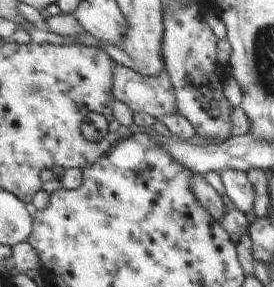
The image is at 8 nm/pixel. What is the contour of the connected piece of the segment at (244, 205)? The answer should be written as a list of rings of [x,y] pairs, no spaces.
[[[234,169],[219,171],[222,183],[226,189],[226,196],[236,205],[241,213],[248,213],[254,207],[254,191],[246,173]]]

